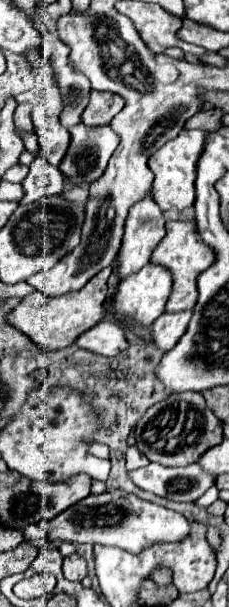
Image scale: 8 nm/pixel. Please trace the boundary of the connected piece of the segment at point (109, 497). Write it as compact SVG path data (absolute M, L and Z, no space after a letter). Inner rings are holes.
M112 489L102 495L88 495L86 499L78 501L78 505L72 505L60 517L42 521L36 525L28 525L24 529L26 541L38 541L48 533L48 541L68 541L68 543L100 543L100 545L112 545L126 549L130 553L140 553L142 549L148 549L156 543L178 543L184 541L190 535L192 523L162 505L144 501L136 497L134 493L126 493L122 489Z

